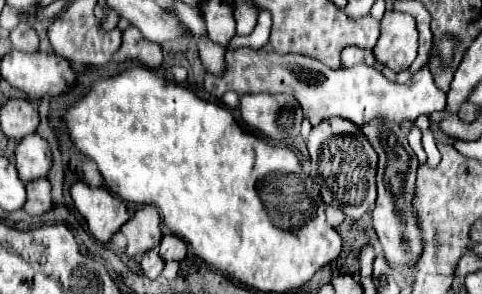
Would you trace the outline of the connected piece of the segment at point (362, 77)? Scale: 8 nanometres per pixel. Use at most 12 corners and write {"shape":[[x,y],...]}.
{"shape":[[227,51],[204,89],[291,93],[317,125],[417,119],[447,93],[429,65],[399,85],[367,65]]}

